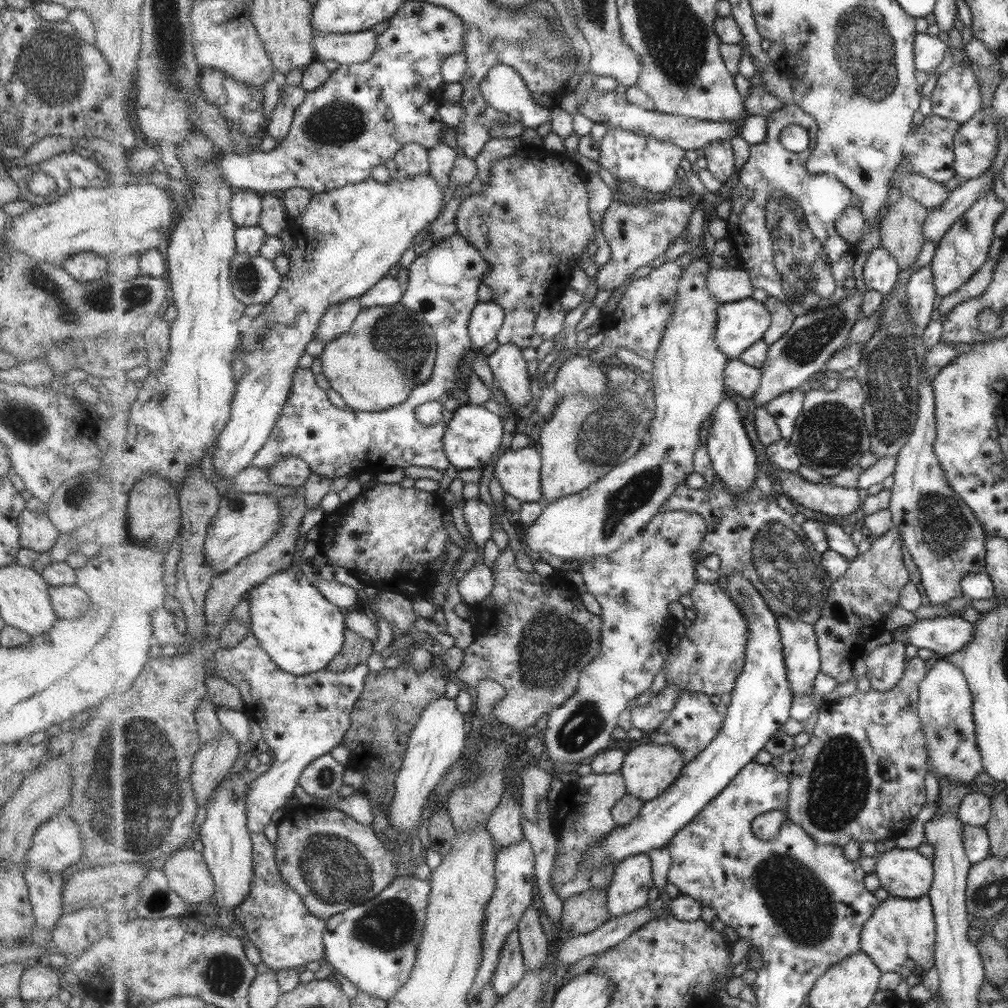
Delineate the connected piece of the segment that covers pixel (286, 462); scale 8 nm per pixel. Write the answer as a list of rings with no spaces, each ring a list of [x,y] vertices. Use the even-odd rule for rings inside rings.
[[[289,455],[286,459],[280,460],[269,470],[270,479],[278,486],[290,486],[291,488],[302,487],[312,470],[305,459]]]

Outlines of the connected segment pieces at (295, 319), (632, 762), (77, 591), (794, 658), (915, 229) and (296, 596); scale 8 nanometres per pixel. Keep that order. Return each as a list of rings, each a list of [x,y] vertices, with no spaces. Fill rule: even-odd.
[[[430,173],[408,177],[404,181],[391,180],[388,183],[364,180],[349,184],[323,194],[315,194],[303,216],[294,220],[297,236],[289,255],[289,273],[284,277],[277,296],[266,305],[265,310],[253,318],[243,332],[244,351],[242,357],[248,366],[248,373],[236,386],[231,418],[221,431],[213,454],[214,470],[219,475],[232,479],[252,466],[257,453],[267,444],[283,407],[293,388],[293,377],[299,370],[299,358],[305,353],[305,346],[313,340],[325,311],[338,302],[350,298],[361,298],[373,288],[393,266],[399,265],[403,254],[413,246],[419,232],[427,230],[431,222],[439,218],[445,207],[445,190]]]
[[[648,743],[630,750],[620,772],[625,777],[628,794],[645,803],[659,798],[679,778],[686,762],[683,753],[672,744]]]
[[[49,586],[49,603],[58,619],[75,620],[89,608],[89,597],[77,586]]]
[[[789,616],[778,619],[789,682],[795,696],[807,694],[814,689],[815,680],[822,672],[822,654],[816,626]]]
[[[905,195],[888,210],[879,230],[881,245],[897,259],[900,271],[903,272],[917,262],[917,255],[924,242],[922,228],[928,210]]]
[[[304,565],[269,576],[250,590],[252,633],[285,672],[303,676],[324,670],[341,652],[348,629],[346,614],[314,585]]]

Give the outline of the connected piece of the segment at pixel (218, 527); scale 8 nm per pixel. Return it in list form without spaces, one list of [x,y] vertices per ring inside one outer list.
[[[227,491],[222,498],[220,511],[213,517],[205,538],[205,561],[221,577],[236,568],[245,558],[259,552],[280,528],[282,512],[276,496],[267,493]]]

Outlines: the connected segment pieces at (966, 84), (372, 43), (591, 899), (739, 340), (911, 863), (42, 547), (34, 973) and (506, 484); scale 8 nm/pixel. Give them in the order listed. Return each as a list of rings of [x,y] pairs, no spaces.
[[[953,63],[951,68],[937,77],[929,98],[931,113],[938,118],[963,124],[972,119],[981,106],[981,91],[971,66]]]
[[[373,29],[351,34],[322,34],[315,31],[314,47],[316,57],[322,62],[333,60],[339,62],[339,65],[345,66],[365,63],[373,59],[373,55],[375,55],[378,48],[378,37],[379,35],[377,32],[373,32]]]
[[[590,888],[563,904],[561,928],[570,937],[589,934],[612,919],[608,909],[608,889]]]
[[[753,298],[721,303],[718,313],[720,322],[716,343],[730,360],[740,358],[745,350],[760,342],[772,328],[772,314],[765,302]]]
[[[895,847],[888,850],[877,860],[875,871],[890,896],[906,899],[927,896],[934,877],[931,862],[923,858],[917,849]]]
[[[23,509],[18,516],[18,528],[19,547],[29,548],[38,554],[49,551],[59,536],[43,509]]]
[[[45,962],[30,963],[20,976],[18,996],[23,1001],[41,1001],[57,997],[61,969],[47,966]]]
[[[533,447],[521,450],[509,448],[495,463],[493,476],[501,483],[506,494],[515,497],[522,503],[538,503],[543,498],[542,493],[542,454]]]

